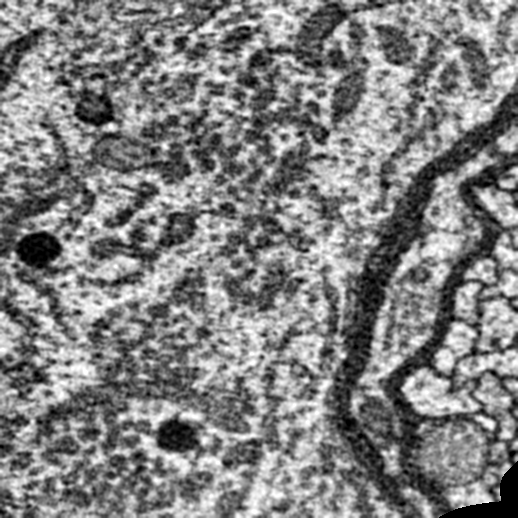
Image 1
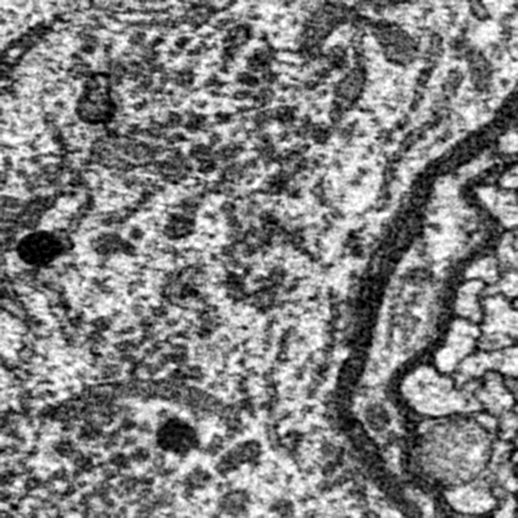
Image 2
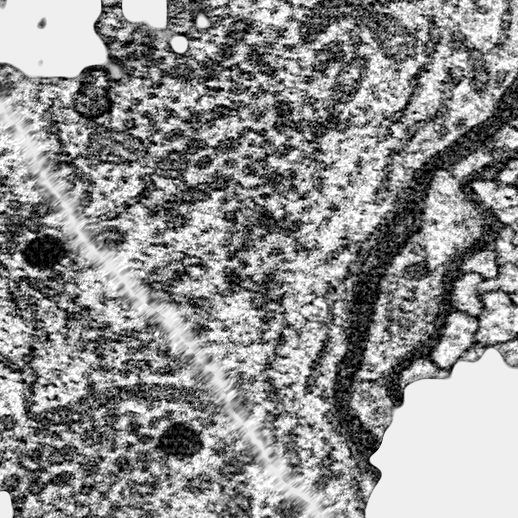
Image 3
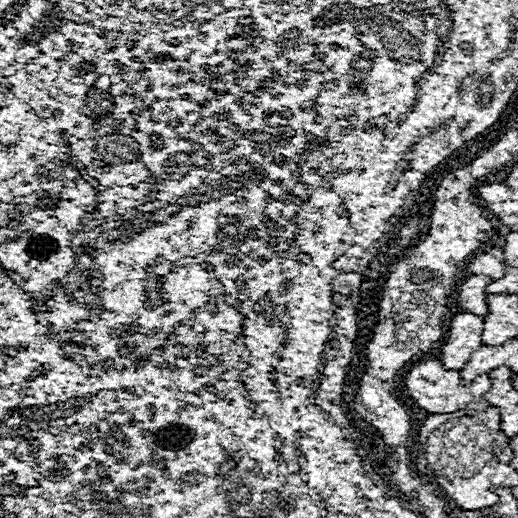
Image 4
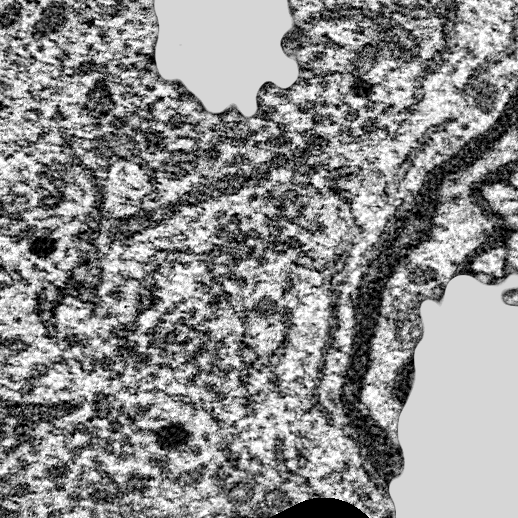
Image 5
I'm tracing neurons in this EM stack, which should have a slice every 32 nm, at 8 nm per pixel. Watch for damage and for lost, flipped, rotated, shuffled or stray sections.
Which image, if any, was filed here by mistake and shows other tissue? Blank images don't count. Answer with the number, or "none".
none

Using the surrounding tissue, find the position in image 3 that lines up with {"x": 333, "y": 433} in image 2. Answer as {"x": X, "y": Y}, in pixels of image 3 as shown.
{"x": 329, "y": 429}

